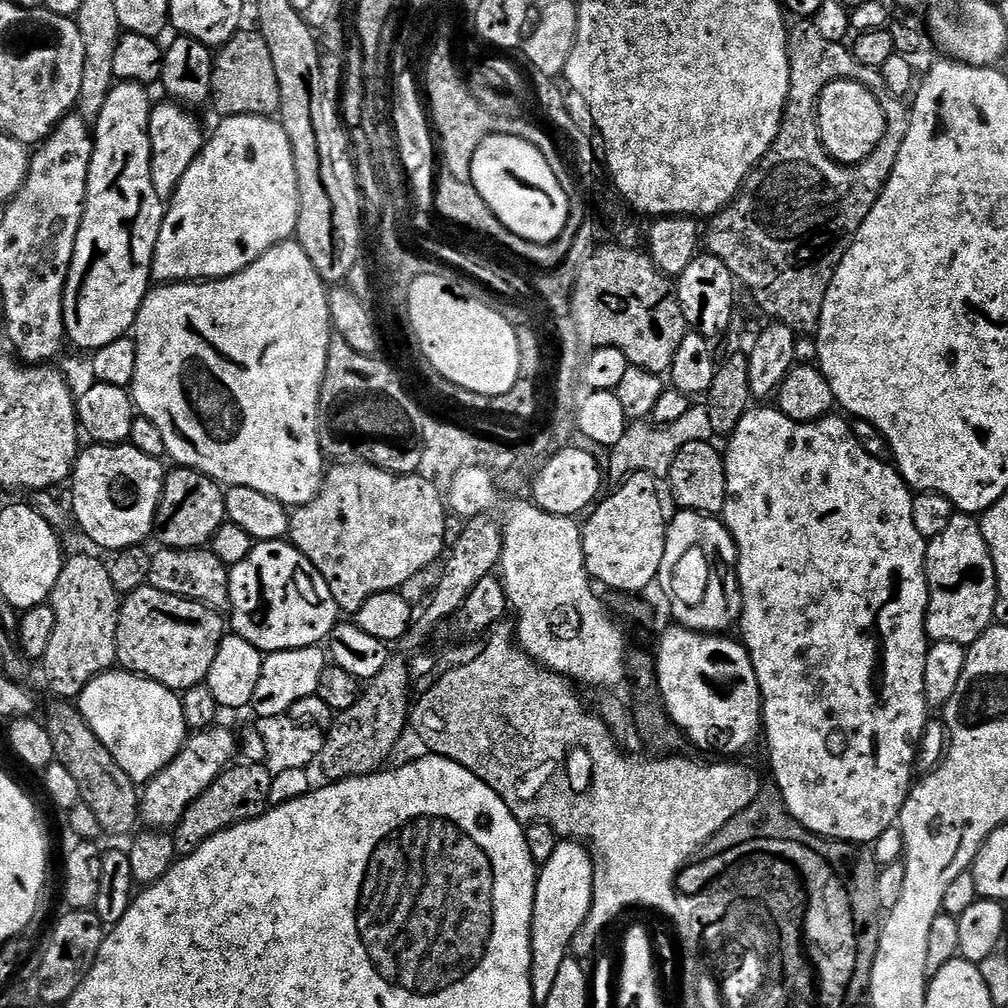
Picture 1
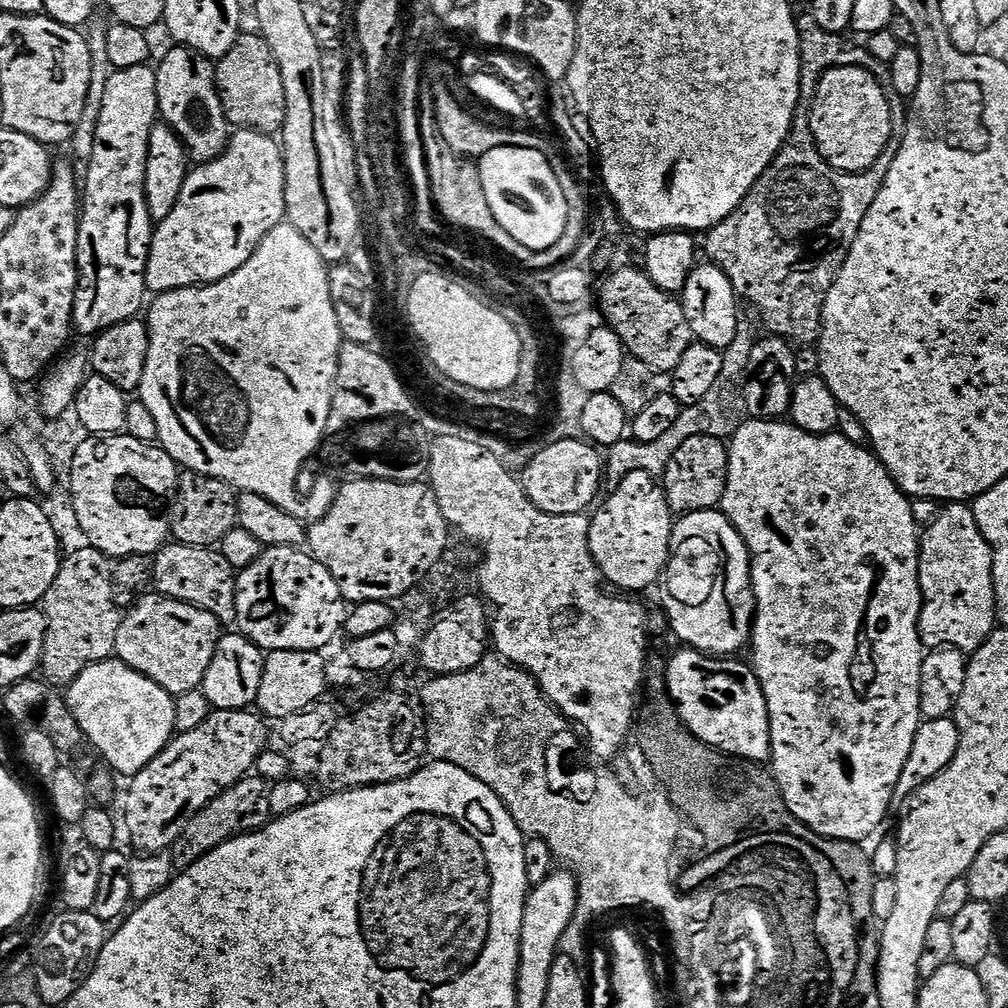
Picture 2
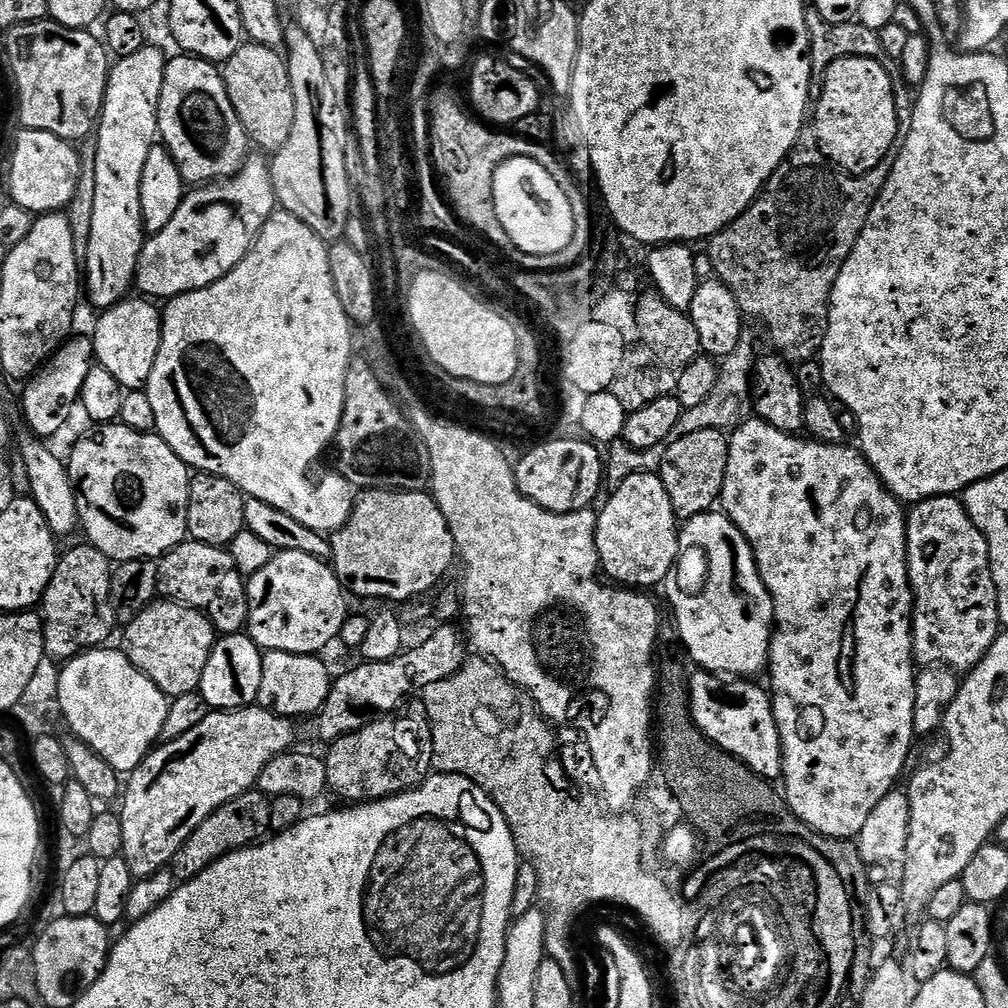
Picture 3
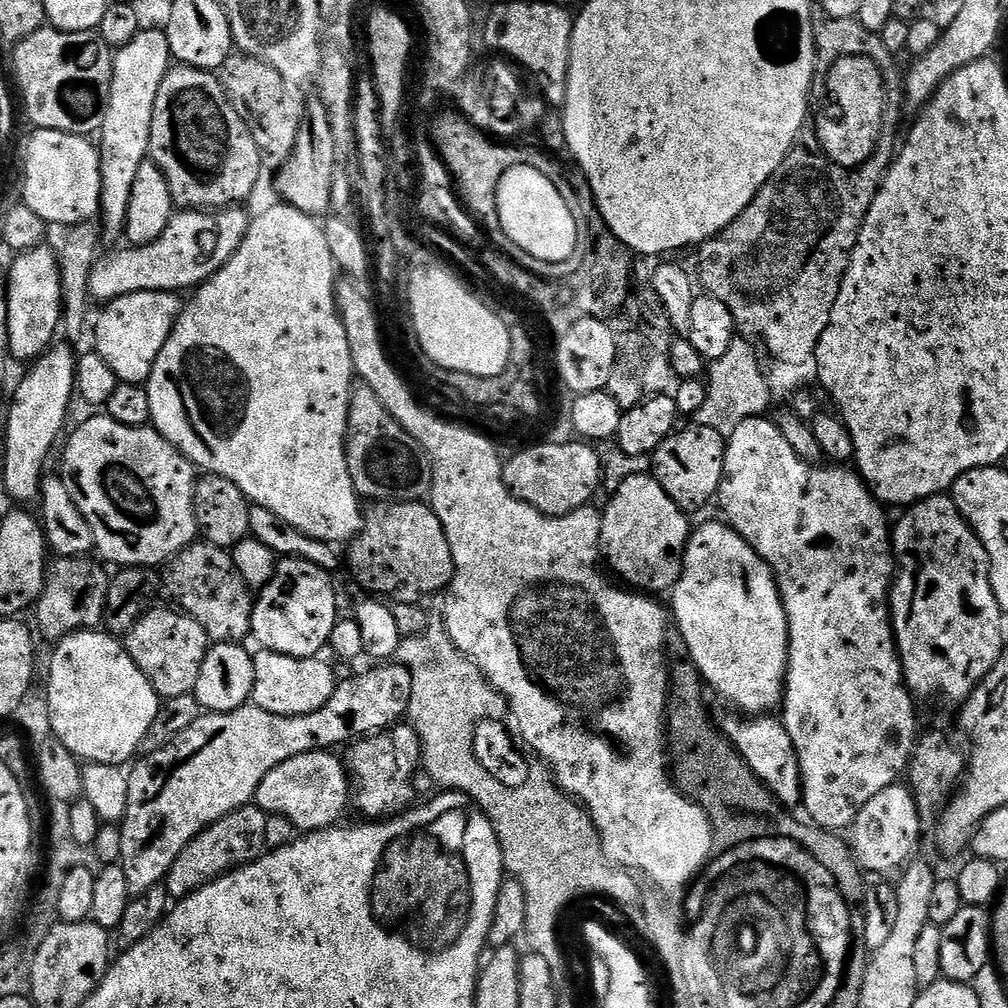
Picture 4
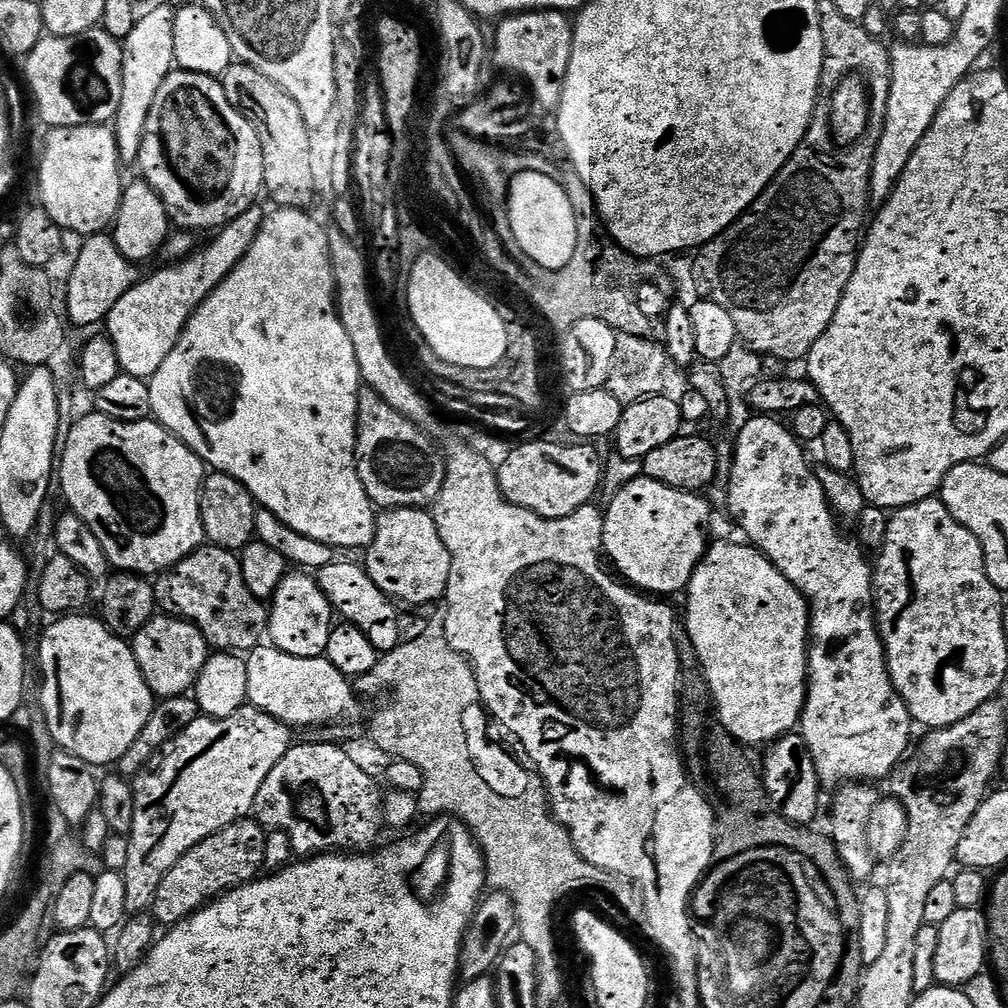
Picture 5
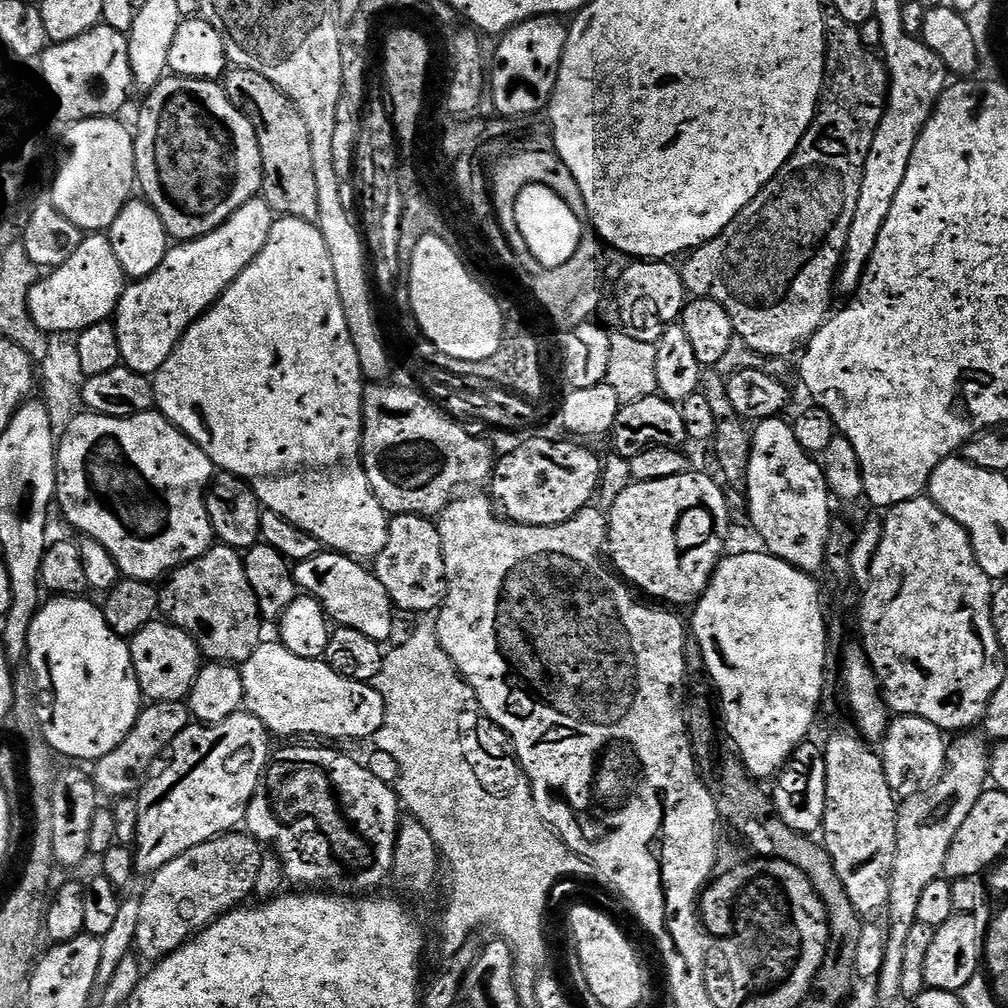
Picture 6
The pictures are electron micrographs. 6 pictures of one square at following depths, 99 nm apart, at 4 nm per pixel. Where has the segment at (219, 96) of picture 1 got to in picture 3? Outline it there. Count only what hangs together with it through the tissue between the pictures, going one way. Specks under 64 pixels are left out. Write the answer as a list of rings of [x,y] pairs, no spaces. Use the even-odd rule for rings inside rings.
[[[246,42],[241,48],[234,50],[234,54],[230,54],[228,60],[223,61],[222,75],[230,106],[234,106],[234,114],[238,114],[238,122],[242,122],[249,141],[255,147],[257,144],[261,153],[275,154],[286,143],[286,137],[290,135],[290,129],[294,126],[294,90],[290,90],[287,59],[275,48]]]

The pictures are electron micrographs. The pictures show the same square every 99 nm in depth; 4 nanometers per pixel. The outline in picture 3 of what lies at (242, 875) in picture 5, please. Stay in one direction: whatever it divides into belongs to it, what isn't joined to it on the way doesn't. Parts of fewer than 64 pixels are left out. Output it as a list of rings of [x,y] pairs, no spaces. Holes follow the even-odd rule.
[[[253,790],[244,792],[238,798],[214,810],[214,814],[210,814],[210,818],[206,818],[206,822],[202,822],[202,826],[198,826],[198,830],[194,830],[190,838],[186,838],[182,850],[174,854],[170,867],[176,881],[193,880],[198,874],[202,874],[202,870],[218,862],[218,858],[243,848],[250,848],[253,844],[263,841],[270,832],[271,809],[271,799],[263,792]]]

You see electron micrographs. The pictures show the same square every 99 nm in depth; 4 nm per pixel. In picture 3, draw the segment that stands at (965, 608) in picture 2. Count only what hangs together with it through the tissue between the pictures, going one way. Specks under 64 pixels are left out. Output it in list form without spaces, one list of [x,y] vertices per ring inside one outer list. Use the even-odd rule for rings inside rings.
[[[935,496],[922,500],[907,513],[908,577],[912,583],[914,611],[912,613],[912,650],[917,665],[944,665],[953,670],[971,670],[990,650],[1002,631],[996,587],[990,570],[988,543],[974,526],[964,508],[963,499],[956,496]]]

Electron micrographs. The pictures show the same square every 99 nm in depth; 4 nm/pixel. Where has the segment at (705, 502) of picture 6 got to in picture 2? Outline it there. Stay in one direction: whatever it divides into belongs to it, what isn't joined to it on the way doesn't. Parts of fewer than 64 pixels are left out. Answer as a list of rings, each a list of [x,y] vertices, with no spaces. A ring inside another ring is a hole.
[[[648,472],[626,474],[618,490],[608,492],[606,498],[608,501],[601,503],[588,521],[590,554],[605,581],[608,579],[625,588],[620,589],[625,593],[636,594],[632,592],[650,587],[659,576],[661,579],[665,575],[668,558],[672,555],[674,513],[661,481]]]

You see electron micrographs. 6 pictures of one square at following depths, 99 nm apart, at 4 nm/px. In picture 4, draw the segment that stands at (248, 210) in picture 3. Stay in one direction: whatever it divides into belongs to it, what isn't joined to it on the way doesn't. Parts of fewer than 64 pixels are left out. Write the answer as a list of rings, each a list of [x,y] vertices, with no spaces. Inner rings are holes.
[[[233,206],[231,208],[222,208],[216,211],[208,210],[180,210],[175,213],[170,222],[170,226],[166,226],[166,230],[162,230],[162,238],[158,238],[154,242],[150,242],[141,248],[135,246],[124,246],[121,252],[112,252],[108,257],[97,259],[96,263],[92,266],[92,273],[88,275],[88,291],[100,299],[100,302],[107,302],[115,300],[118,296],[125,296],[126,294],[134,294],[135,292],[175,292],[177,294],[183,293],[183,288],[189,290],[195,289],[197,286],[209,280],[210,277],[216,274],[216,271],[226,266],[226,262],[230,262],[230,258],[238,250],[238,246],[244,241],[244,235],[248,232],[248,225],[250,223],[249,213],[244,213],[245,209],[240,206]]]

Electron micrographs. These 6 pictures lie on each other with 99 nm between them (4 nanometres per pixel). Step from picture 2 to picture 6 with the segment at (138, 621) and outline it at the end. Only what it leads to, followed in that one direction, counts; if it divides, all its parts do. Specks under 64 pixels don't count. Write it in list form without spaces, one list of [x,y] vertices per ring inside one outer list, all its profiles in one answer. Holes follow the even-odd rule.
[[[153,622],[131,637],[132,665],[138,678],[140,695],[148,702],[187,701],[192,684],[202,667],[200,647],[189,632],[167,622]]]

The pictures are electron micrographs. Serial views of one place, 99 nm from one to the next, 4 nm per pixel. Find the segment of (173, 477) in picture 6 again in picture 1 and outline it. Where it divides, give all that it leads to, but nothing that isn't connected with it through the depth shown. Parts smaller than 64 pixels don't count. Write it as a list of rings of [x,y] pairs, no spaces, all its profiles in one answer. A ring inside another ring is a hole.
[[[127,442],[93,443],[88,447],[77,456],[70,477],[70,512],[80,523],[79,531],[89,536],[100,550],[109,548],[112,554],[143,545],[144,539],[151,537],[156,527],[156,511],[162,498],[166,468],[160,460],[142,454],[142,450]]]

